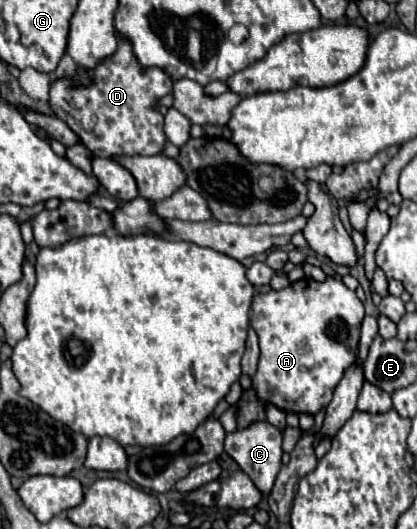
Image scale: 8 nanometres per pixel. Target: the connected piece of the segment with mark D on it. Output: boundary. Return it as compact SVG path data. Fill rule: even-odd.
M121 40L115 56L103 60L99 68L89 70L93 78L91 86L73 86L69 78L55 80L51 84L51 108L91 150L93 156L111 158L115 154L125 156L153 156L161 154L165 146L163 114L155 110L161 96L171 94L173 80L159 68L143 68L133 52L129 40Z

